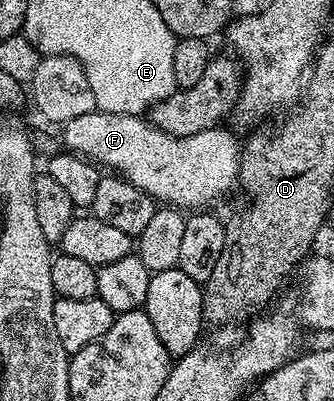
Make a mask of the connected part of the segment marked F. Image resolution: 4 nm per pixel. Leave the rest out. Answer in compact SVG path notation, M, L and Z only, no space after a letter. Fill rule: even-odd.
M93 111L63 122L62 129L64 129L62 145L65 150L85 157L105 170L115 171L134 187L146 191L157 202L167 203L181 211L200 211L211 206L208 205L211 201L216 201L223 193L231 191L232 184L234 187L240 176L242 145L232 134L227 133L224 127L198 131L198 135L175 137L166 135L166 131L154 127L151 120L135 113Z

